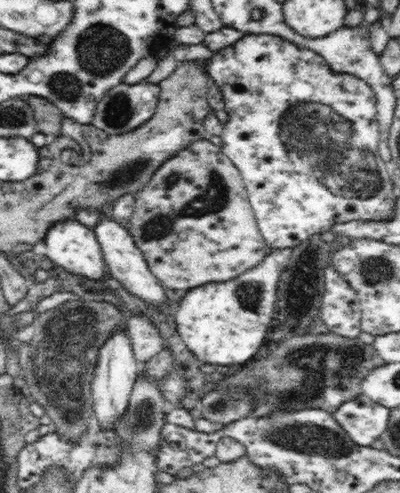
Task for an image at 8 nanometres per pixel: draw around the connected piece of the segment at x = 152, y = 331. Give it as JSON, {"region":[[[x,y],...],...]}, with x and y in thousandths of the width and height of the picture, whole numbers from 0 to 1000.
{"region":[[[358,637],[315,643],[313,673],[335,712],[335,724],[350,740],[393,722],[410,706],[405,680],[395,663]]]}

